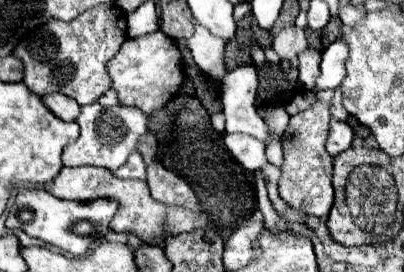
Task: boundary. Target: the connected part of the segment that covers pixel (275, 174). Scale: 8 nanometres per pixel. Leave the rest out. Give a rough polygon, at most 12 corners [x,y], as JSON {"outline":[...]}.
{"outline":[[265,164],[263,174],[271,202],[279,200],[277,184],[281,170]]}

